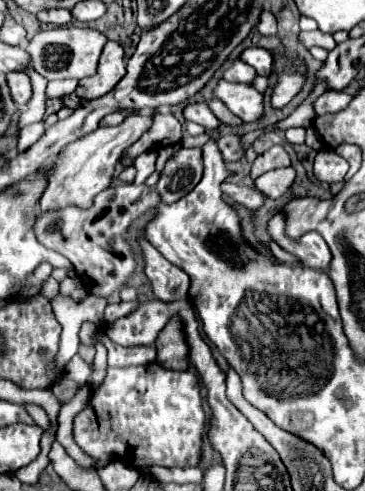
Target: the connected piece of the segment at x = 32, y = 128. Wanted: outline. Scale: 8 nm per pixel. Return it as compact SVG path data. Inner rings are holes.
M39 121L39 123L33 123L33 125L25 125L21 129L21 133L19 133L19 145L17 145L17 149L23 151L23 149L31 147L45 133L45 129L47 129L45 121Z

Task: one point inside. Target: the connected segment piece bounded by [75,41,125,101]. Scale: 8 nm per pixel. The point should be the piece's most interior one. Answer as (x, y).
(112, 63)

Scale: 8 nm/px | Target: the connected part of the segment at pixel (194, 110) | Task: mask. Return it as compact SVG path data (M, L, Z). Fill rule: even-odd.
M201 101L201 103L193 103L193 105L187 105L187 107L185 107L185 119L203 125L203 127L209 129L209 131L215 131L215 129L219 129L219 127L223 125L223 123L211 113L209 105L203 103L203 101Z

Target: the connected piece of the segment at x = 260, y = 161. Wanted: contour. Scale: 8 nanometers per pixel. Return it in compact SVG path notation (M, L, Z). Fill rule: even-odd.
M273 145L271 149L267 149L263 155L257 156L254 160L250 177L252 180L255 169L258 169L259 176L263 173L267 173L267 171L271 171L271 169L277 169L277 167L289 167L291 165L291 161L289 161L289 155L287 155L287 151L281 147L281 145Z

